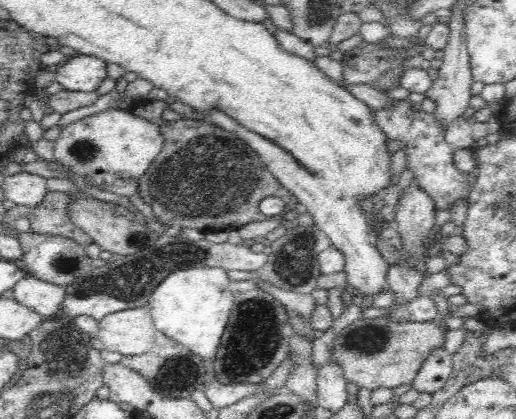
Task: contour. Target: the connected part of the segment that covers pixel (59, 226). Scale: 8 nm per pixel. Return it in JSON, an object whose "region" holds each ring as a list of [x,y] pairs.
{"region":[[[48,191],[43,202],[28,214],[30,232],[67,238],[87,248],[94,240],[71,220],[69,205],[74,198],[67,193]]]}

